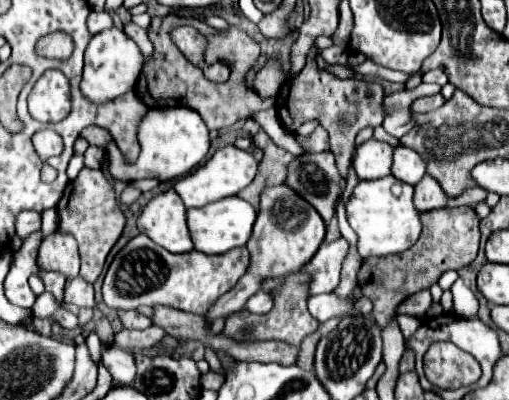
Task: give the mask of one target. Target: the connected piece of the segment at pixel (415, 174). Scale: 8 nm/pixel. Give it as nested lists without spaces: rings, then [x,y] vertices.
[[[397,145],[393,149],[393,165],[391,165],[391,173],[409,185],[415,185],[421,181],[421,177],[425,175],[425,161],[421,159],[421,155],[409,147]]]

